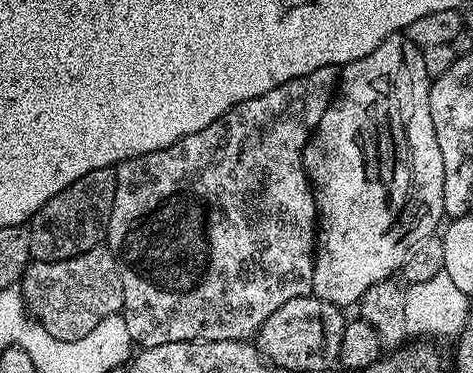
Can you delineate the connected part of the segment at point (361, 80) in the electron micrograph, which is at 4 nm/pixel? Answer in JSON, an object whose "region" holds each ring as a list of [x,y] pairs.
{"region":[[[404,35],[383,39],[371,55],[355,59],[340,70],[333,102],[323,111],[323,119],[319,119],[301,152],[317,201],[319,228],[313,255],[313,293],[322,301],[356,306],[375,283],[390,280],[404,265],[409,252],[423,239],[434,236],[442,224],[443,155],[439,155],[431,123],[430,84],[422,50]]]}

